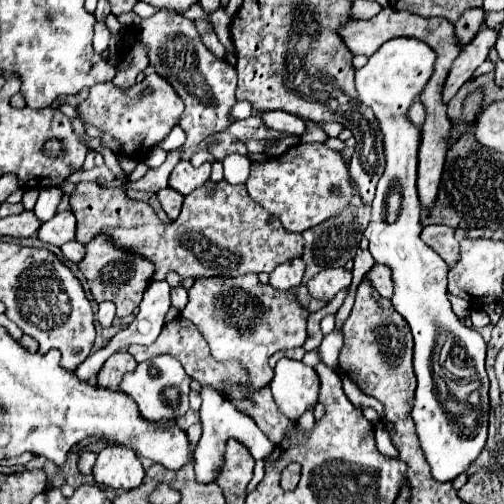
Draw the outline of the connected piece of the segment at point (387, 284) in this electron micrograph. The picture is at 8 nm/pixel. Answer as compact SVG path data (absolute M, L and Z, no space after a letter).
M374 265L368 273L366 273L370 285L386 299L390 299L392 295L392 279L390 279L390 273L388 273L388 267L386 265Z

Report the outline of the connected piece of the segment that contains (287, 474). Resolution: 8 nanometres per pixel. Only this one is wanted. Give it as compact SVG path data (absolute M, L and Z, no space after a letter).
M290 463L281 473L280 486L285 491L296 488L300 480L301 467L298 463Z

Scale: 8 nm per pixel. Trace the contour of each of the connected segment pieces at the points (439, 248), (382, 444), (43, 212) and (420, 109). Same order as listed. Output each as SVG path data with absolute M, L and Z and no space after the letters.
M428 225L420 233L422 241L432 247L448 265L456 263L456 257L460 253L460 245L454 239L454 229L448 229L444 225Z
M380 421L374 427L377 449L387 457L398 457L398 451L391 442L390 435Z
M48 187L48 189L40 189L40 197L36 201L36 207L34 207L34 215L46 223L54 213L56 213L56 207L62 199L62 191L58 187Z
M414 101L414 105L410 105L410 111L408 111L408 121L414 123L414 125L422 125L424 123L424 105L420 101Z

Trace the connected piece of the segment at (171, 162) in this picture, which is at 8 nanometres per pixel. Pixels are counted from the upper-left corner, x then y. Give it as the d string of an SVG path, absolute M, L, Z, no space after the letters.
M174 151L166 157L166 161L156 167L156 169L148 169L146 175L138 181L132 183L132 189L136 191L150 191L150 193L158 193L160 189L164 189L164 185L168 185L168 177L170 177L170 171L174 169L174 165L180 161L180 151Z

